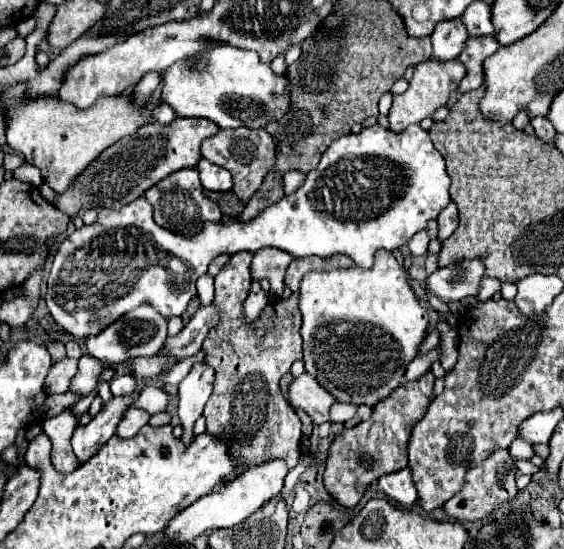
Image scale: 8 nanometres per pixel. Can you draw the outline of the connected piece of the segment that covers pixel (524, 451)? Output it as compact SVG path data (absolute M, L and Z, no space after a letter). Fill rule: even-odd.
M515 440L509 450L519 460L531 460L535 456L535 444L529 440Z

